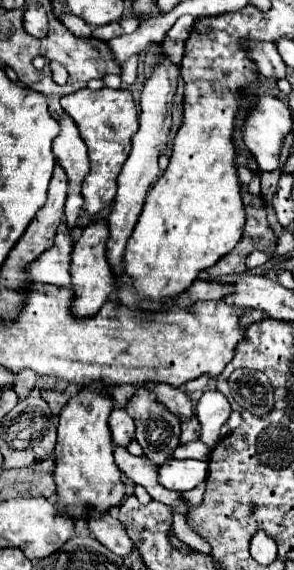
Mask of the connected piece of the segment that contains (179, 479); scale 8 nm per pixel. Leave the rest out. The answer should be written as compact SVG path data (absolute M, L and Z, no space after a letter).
M167 460L159 468L159 482L167 490L187 492L207 478L207 462L201 460Z

